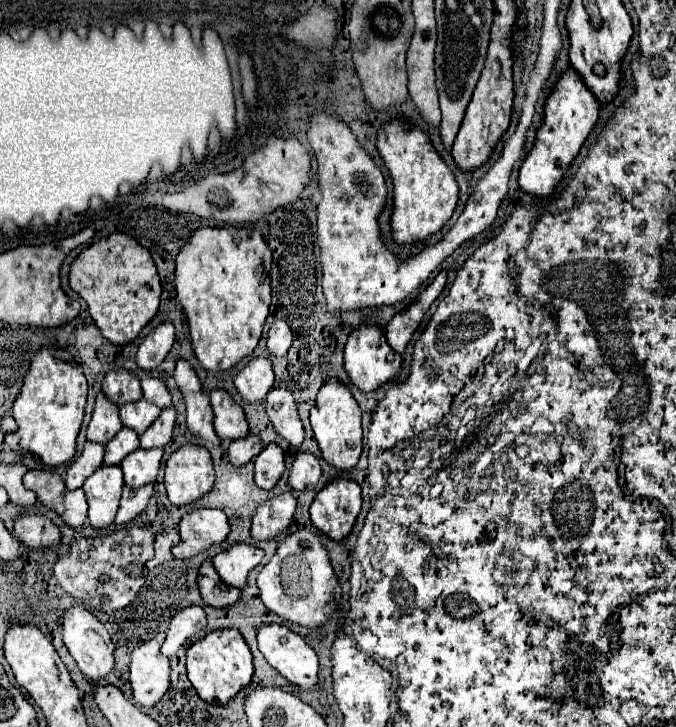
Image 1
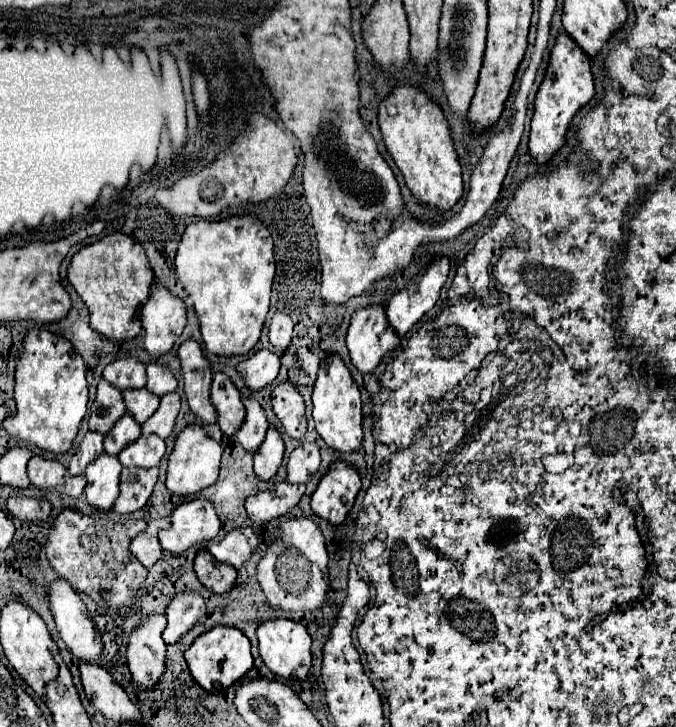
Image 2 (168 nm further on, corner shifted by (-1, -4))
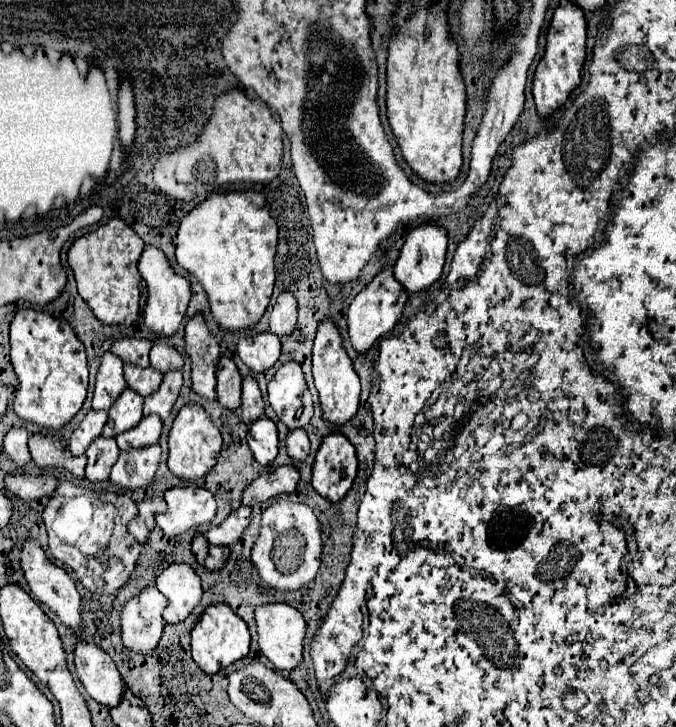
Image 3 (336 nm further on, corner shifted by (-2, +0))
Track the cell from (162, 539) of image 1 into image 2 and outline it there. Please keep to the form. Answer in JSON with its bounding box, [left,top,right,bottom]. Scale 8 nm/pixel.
[130,518,170,568]

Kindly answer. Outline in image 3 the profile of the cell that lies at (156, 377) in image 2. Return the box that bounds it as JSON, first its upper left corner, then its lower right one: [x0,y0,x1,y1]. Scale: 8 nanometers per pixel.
[149,342,183,372]

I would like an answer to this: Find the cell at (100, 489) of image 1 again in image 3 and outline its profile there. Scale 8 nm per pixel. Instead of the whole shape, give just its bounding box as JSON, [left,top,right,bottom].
[87,436,119,482]

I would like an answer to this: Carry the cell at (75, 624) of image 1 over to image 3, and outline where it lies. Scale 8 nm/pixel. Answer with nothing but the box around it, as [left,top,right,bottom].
[21,542,83,636]

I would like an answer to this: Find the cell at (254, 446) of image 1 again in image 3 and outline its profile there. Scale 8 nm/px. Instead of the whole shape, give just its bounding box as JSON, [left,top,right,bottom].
[241,378,263,424]

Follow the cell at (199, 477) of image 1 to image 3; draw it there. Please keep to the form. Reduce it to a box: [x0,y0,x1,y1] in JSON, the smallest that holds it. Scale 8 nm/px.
[167,404,223,482]

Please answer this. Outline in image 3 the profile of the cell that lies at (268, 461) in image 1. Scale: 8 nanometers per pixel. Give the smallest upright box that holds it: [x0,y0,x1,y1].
[247,418,279,466]

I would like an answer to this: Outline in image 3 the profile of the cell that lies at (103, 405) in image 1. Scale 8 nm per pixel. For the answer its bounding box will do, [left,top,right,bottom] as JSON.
[93,352,127,410]

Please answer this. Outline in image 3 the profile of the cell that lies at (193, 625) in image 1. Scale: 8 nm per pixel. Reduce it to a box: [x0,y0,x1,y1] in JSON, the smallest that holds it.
[157,564,203,624]

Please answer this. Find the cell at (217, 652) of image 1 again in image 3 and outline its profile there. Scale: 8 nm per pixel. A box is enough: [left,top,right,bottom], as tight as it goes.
[191,604,249,674]

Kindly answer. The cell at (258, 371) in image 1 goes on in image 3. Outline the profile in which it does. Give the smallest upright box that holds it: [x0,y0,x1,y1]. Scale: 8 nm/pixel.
[237,332,281,372]

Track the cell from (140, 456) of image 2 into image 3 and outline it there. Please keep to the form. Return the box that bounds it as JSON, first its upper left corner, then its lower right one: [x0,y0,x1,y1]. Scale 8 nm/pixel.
[115,416,161,452]

